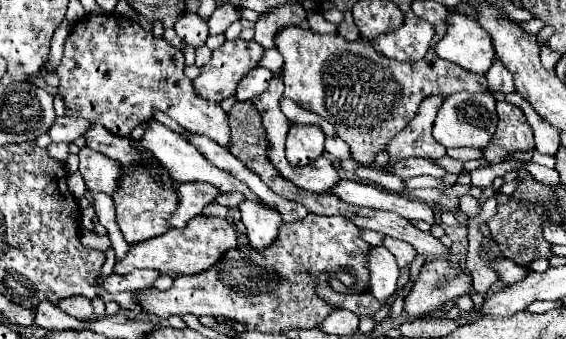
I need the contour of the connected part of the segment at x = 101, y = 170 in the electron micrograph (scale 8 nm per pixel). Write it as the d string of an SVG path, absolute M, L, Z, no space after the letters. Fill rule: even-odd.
M86 146L80 148L78 158L80 158L78 172L82 174L88 190L106 192L106 194L112 194L116 190L118 178L122 174L122 168L118 162L114 162L108 156L104 156L96 150L90 150Z

